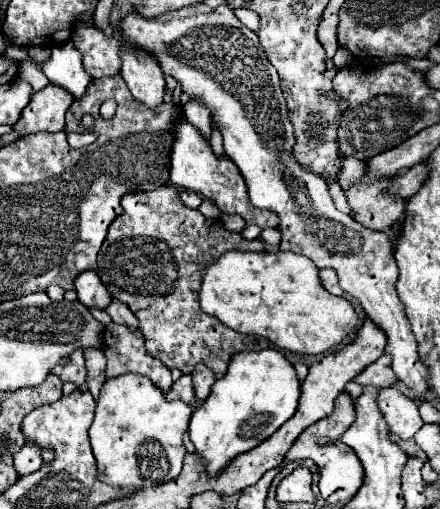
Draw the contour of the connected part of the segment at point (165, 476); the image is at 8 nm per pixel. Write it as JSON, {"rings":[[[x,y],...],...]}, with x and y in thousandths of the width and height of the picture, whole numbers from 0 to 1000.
{"rings":[[[284,733],[270,741],[252,741],[234,752],[220,804],[216,804],[216,827],[202,839],[202,862],[211,878],[211,894],[220,902],[220,921],[230,945],[243,945],[252,953],[270,957],[352,957],[366,949],[380,949],[398,941],[411,929],[416,898],[420,898],[420,874],[416,874],[416,851],[425,847],[430,823],[439,815],[439,800],[416,788],[380,788],[370,768],[361,768],[348,749],[330,737],[311,733]]]}

